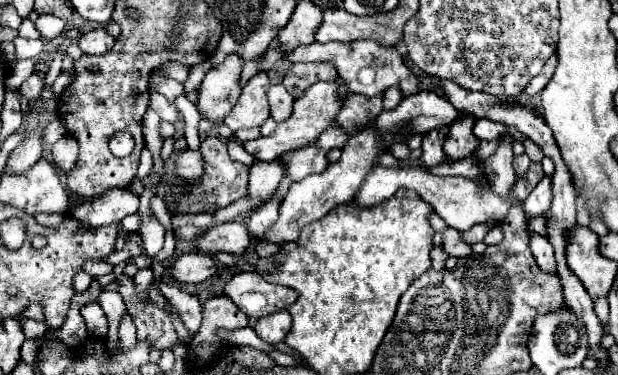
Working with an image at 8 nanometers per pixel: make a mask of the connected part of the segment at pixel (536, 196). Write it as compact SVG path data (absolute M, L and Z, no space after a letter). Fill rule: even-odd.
M545 176L535 190L529 194L529 198L523 202L525 204L525 212L529 212L531 216L539 216L541 212L547 212L551 208L551 178Z

